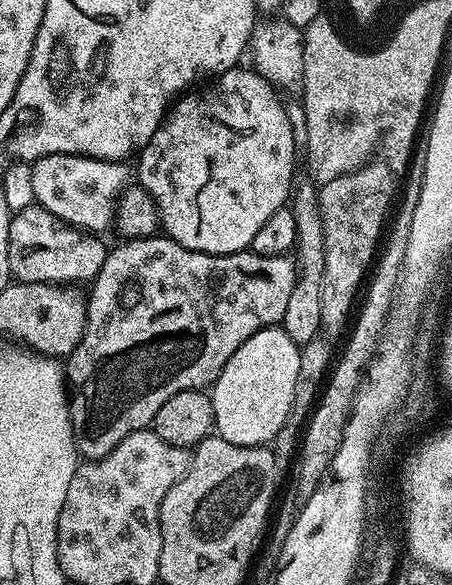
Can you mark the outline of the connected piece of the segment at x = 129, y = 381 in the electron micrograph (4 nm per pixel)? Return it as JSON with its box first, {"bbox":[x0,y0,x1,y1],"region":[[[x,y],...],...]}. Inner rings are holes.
{"bbox":[64,233,298,460],"region":[[[155,233],[143,239],[128,239],[119,242],[119,247],[111,246],[106,253],[106,260],[98,276],[92,280],[86,301],[86,328],[84,337],[80,337],[80,345],[68,356],[64,363],[64,374],[68,384],[68,398],[70,401],[70,420],[74,430],[74,444],[78,447],[79,456],[83,460],[103,459],[124,437],[137,431],[147,430],[153,424],[156,413],[160,413],[160,405],[168,401],[168,397],[176,397],[176,393],[185,391],[200,391],[209,388],[218,380],[218,374],[228,365],[228,357],[248,341],[248,337],[255,335],[260,329],[281,324],[284,309],[288,306],[288,296],[298,279],[298,268],[293,258],[286,255],[257,255],[249,249],[228,253],[227,255],[213,255],[200,253],[180,245],[177,241],[162,233]]]}

